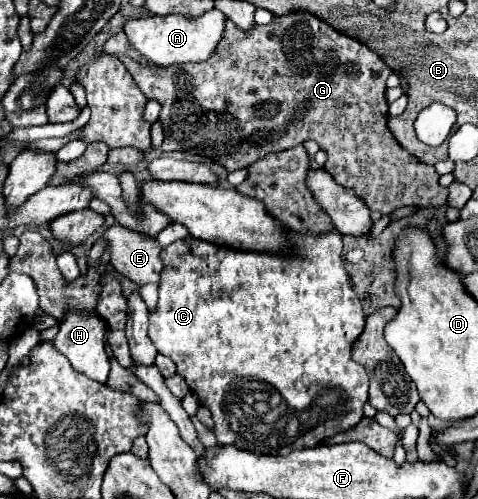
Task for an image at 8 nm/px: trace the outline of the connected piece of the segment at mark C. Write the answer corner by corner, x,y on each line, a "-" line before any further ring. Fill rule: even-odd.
335,230
331,234
323,236
309,236
309,234
299,234
291,232
289,240
293,242
293,254
289,256
279,256
279,254
261,254
261,252
241,252
241,250
229,250
225,246
215,246
215,244
205,244
197,246
197,240
193,238
193,246
189,246
189,238
177,240
163,248
163,258
165,258
165,270
161,272
161,282
159,282
159,300
155,312
149,314
149,338
157,346
159,354
169,356
177,364
177,374
185,378
187,386
199,396
213,420
215,420
215,438
221,446
233,444
239,450
249,450
255,454
277,454
277,456
287,456
293,450
303,450
303,448
315,448
321,446
323,440
335,436
337,432
345,432
353,428
357,422
363,418
363,406
367,402
367,390
369,390
369,378
367,372
361,364
353,362
351,350
353,342
359,338
359,334
365,328
365,314
361,308
361,302
357,300
357,294
349,282
347,270
343,266
343,242
341,234
-
281,398
291,410
281,410

